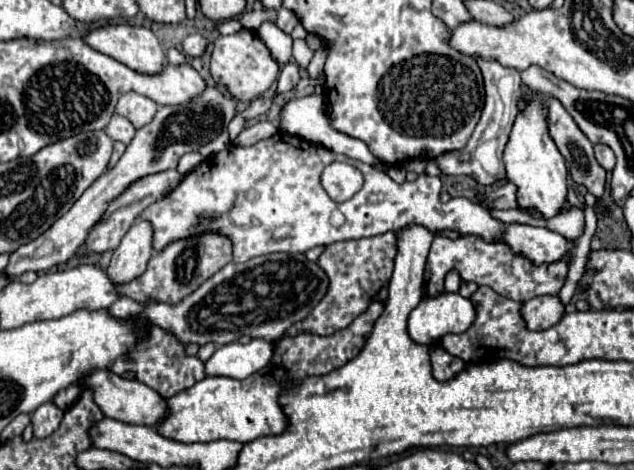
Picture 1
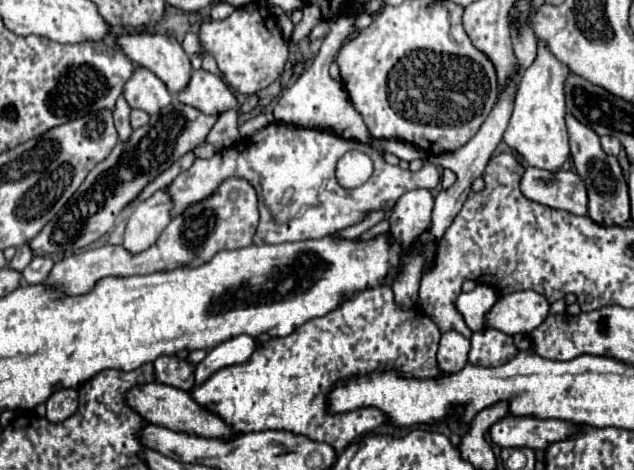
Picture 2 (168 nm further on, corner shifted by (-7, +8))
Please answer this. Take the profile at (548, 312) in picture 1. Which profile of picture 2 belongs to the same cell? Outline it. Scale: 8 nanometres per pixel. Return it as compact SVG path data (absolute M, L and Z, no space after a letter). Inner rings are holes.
M536 291L502 295L486 315L486 325L506 335L530 333L550 315L550 301Z

